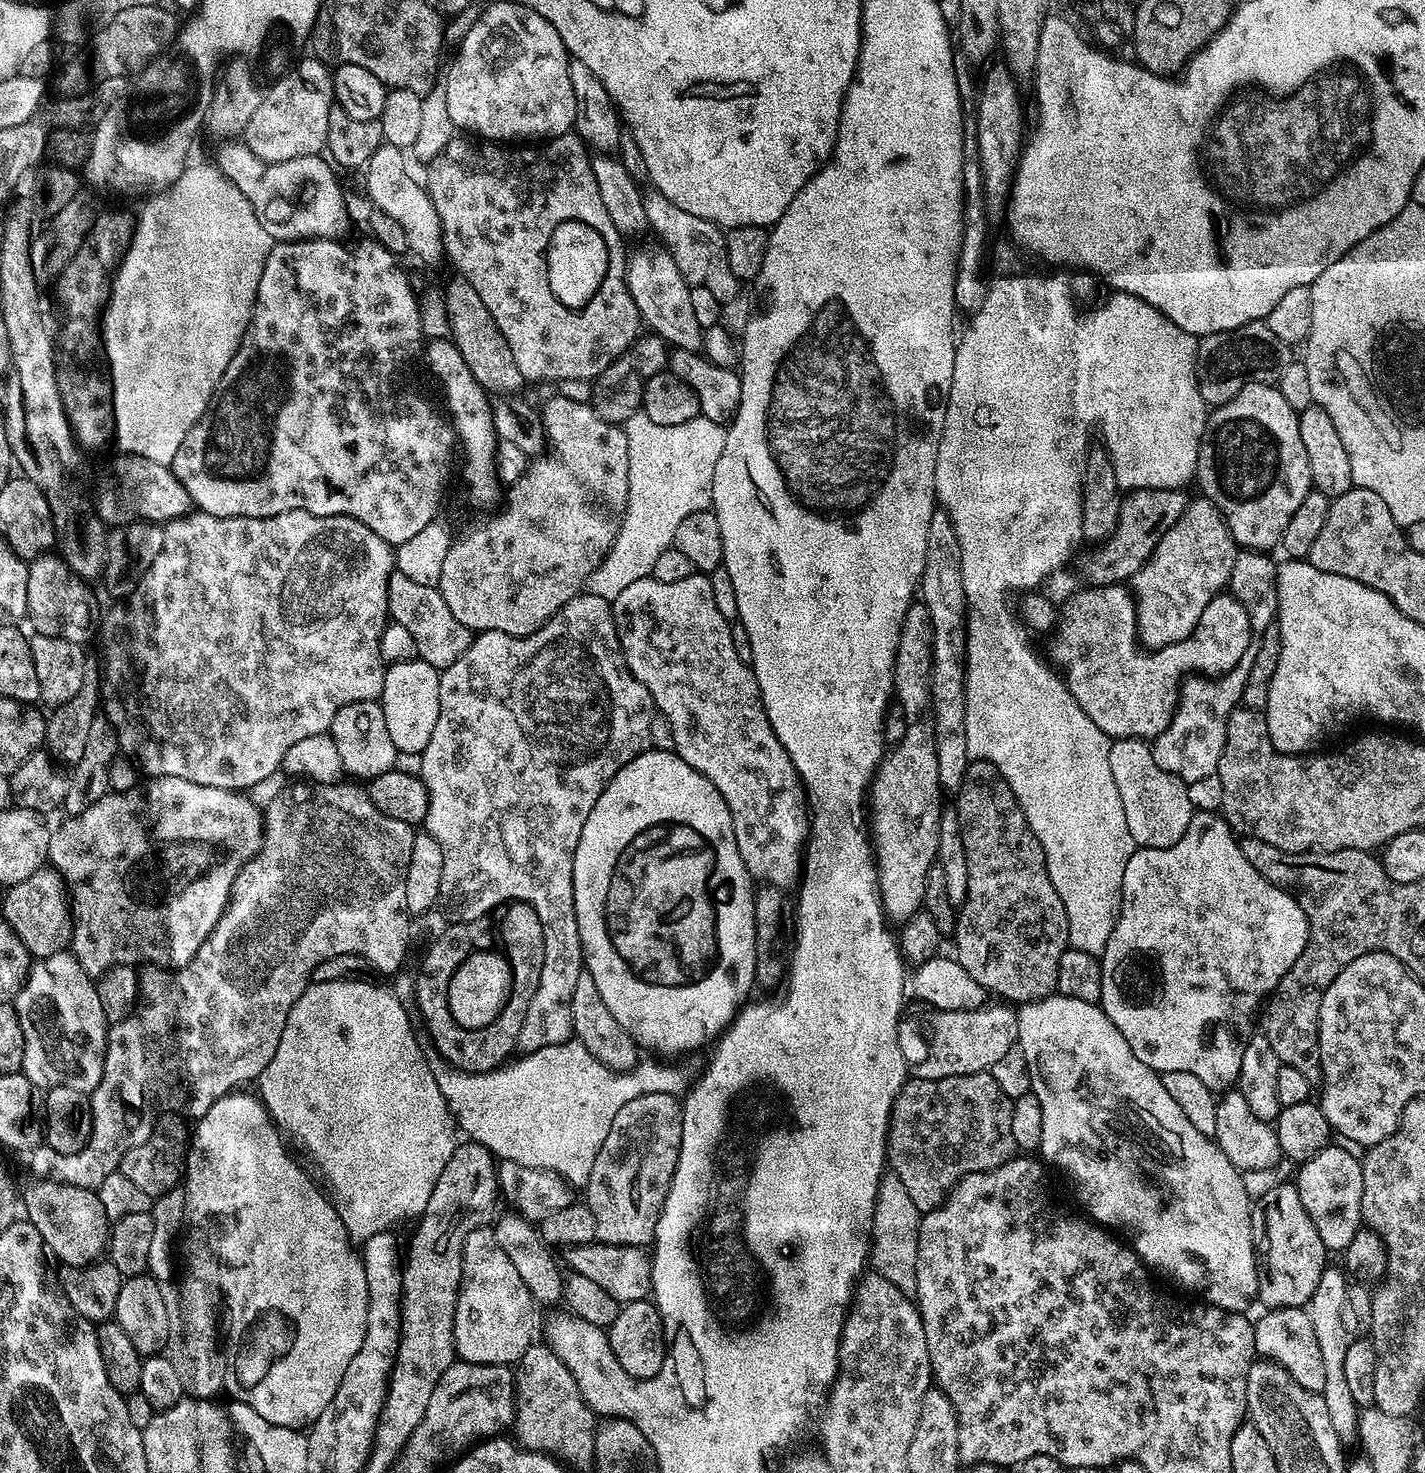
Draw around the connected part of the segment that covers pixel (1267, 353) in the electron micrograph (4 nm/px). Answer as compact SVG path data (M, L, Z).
M1264 320L1203 337L1196 345L1196 381L1205 405L1225 404L1248 384L1275 385L1289 362L1288 352L1289 345L1272 333Z

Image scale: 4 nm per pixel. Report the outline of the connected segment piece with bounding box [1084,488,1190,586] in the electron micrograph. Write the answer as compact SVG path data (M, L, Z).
M1138 488L1129 491L1120 504L1120 517L1116 529L1084 564L1085 574L1092 579L1089 581L1096 586L1131 581L1132 575L1154 554L1162 534L1166 534L1166 530L1170 530L1170 526L1174 526L1174 522L1178 522L1178 518L1182 518L1182 514L1188 509L1190 496L1186 493L1187 491L1179 488Z

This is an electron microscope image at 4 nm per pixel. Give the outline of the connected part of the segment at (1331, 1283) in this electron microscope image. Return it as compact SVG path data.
M1325 1267L1322 1278L1318 1278L1318 1286L1314 1286L1314 1294L1308 1299L1306 1311L1310 1314L1314 1334L1318 1337L1318 1350L1321 1351L1322 1362L1326 1366L1326 1386L1322 1393L1326 1411L1330 1414L1330 1423L1334 1430L1338 1430L1341 1441L1348 1442L1357 1439L1356 1427L1361 1413L1347 1386L1346 1370L1342 1370L1342 1362L1346 1360L1346 1350L1350 1343L1350 1338L1342 1326L1342 1297L1346 1294L1350 1280L1332 1267Z

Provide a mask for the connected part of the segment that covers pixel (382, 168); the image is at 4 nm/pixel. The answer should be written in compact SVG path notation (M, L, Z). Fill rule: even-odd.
M381 144L372 155L363 173L364 184L368 187L368 196L373 209L385 212L402 230L408 239L408 252L421 260L421 265L436 264L445 259L444 235L438 218L438 210L434 210L434 202L428 196L428 189L408 173L408 164L404 161L405 153L392 144Z

